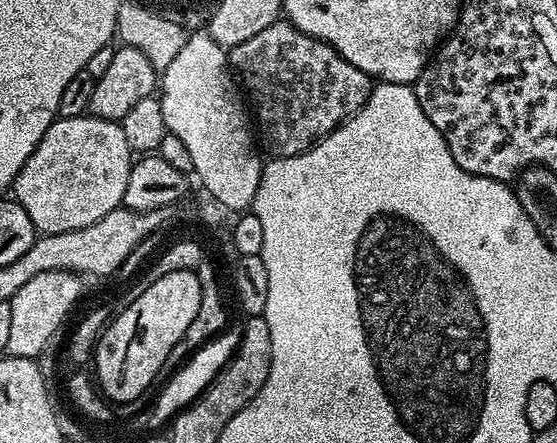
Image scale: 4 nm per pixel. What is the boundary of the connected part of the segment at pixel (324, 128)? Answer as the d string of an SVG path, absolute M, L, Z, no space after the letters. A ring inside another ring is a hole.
M285 19L232 46L227 54L243 89L245 84L256 124L261 124L278 157L302 156L316 141L326 140L330 133L336 133L338 127L360 114L369 99L371 79L366 73L347 63L326 41L299 31Z

